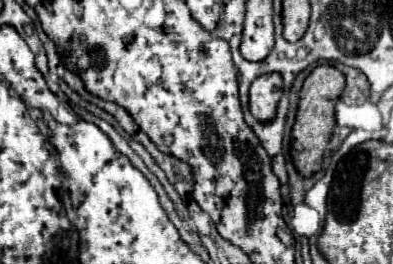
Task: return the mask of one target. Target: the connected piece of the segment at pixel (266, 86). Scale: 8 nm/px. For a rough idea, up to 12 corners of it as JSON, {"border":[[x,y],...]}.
{"border":[[263,74],[251,84],[249,108],[271,122],[283,94],[281,74]]}

